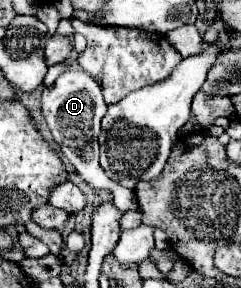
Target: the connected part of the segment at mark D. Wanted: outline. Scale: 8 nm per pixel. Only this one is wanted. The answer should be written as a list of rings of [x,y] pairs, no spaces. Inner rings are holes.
[[[67,70],[63,72],[51,88],[43,88],[43,116],[51,128],[53,140],[61,146],[63,154],[75,166],[77,174],[91,184],[93,188],[105,188],[113,196],[113,202],[123,214],[138,207],[134,191],[109,180],[109,176],[99,166],[99,144],[97,136],[101,130],[101,118],[107,112],[107,104],[103,102],[101,86],[83,70]]]

